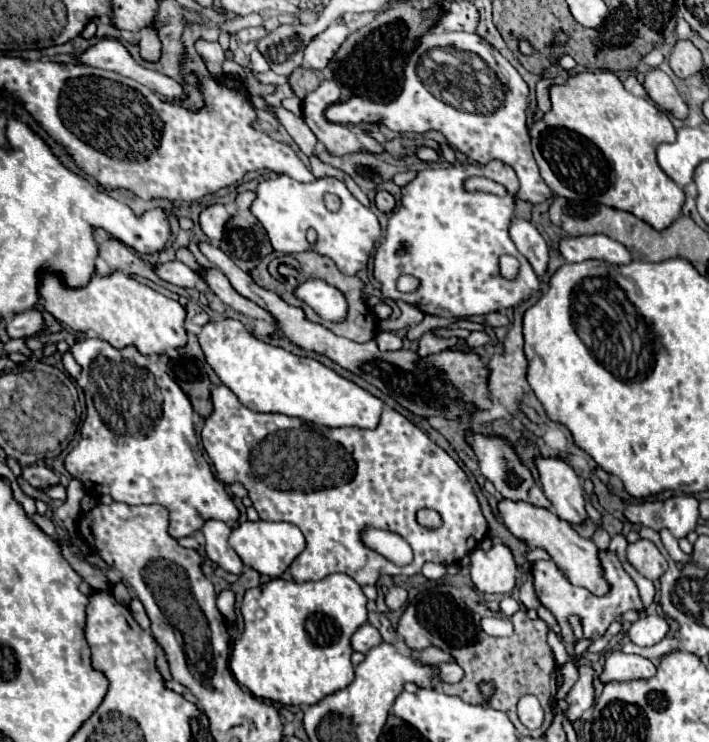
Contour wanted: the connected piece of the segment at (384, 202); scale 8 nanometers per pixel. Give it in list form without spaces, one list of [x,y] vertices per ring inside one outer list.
[[[378,191],[376,193],[376,207],[380,211],[384,211],[384,213],[390,213],[396,207],[396,201],[394,201],[394,197],[388,191]]]

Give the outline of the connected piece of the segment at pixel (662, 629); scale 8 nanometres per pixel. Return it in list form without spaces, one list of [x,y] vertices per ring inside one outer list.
[[[646,615],[638,621],[634,621],[628,629],[628,637],[632,643],[640,645],[640,647],[650,647],[656,645],[658,641],[662,641],[668,635],[668,621],[660,615]]]

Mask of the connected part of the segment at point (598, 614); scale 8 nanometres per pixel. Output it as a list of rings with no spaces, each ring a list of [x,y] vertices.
[[[600,551],[600,561],[602,561],[602,567],[604,567],[606,579],[610,579],[610,583],[612,583],[612,589],[610,589],[610,593],[606,597],[594,597],[588,589],[572,585],[552,561],[538,561],[536,567],[534,567],[536,595],[538,595],[540,603],[554,613],[554,617],[556,617],[556,621],[560,625],[560,637],[564,641],[568,641],[568,643],[576,643],[576,637],[574,637],[574,633],[572,633],[572,629],[568,625],[568,615],[578,615],[582,619],[584,639],[598,639],[598,637],[602,637],[606,633],[608,625],[616,617],[620,617],[622,613],[626,613],[626,611],[642,611],[644,609],[634,581],[626,575],[626,571],[622,569],[616,555],[610,553],[610,551]]]

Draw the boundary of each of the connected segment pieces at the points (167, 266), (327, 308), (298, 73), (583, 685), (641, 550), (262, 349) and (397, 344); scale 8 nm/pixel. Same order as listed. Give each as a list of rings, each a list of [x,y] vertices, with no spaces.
[[[170,261],[170,263],[158,263],[156,267],[154,267],[154,273],[162,279],[162,281],[166,281],[166,283],[172,283],[172,285],[178,285],[178,287],[196,287],[200,281],[202,281],[202,277],[196,273],[196,271],[192,271],[190,267],[186,267],[184,263],[180,263],[180,261]]]
[[[308,279],[302,281],[294,291],[295,296],[304,301],[326,321],[342,323],[348,313],[348,303],[344,293],[336,289],[334,285],[328,285],[320,279]]]
[[[298,67],[290,77],[288,77],[288,83],[294,91],[296,97],[304,97],[308,91],[316,89],[320,85],[320,81],[324,79],[330,79],[330,69],[326,71],[314,71],[314,69],[302,69]]]
[[[580,665],[580,677],[574,683],[572,691],[566,697],[570,709],[568,719],[576,721],[582,717],[584,711],[588,711],[594,703],[594,669],[590,665]]]
[[[638,539],[636,543],[628,545],[626,555],[630,565],[650,581],[656,581],[668,569],[668,563],[662,557],[662,553],[656,549],[652,541],[646,539]]]
[[[236,319],[206,323],[198,341],[208,365],[220,381],[252,411],[282,413],[326,427],[374,429],[380,423],[384,403],[378,397],[310,357],[298,357],[282,347],[256,339],[244,323]]]
[[[390,331],[378,333],[378,349],[380,351],[392,351],[392,349],[400,349],[400,347],[402,347],[402,339],[396,333],[390,333]]]

